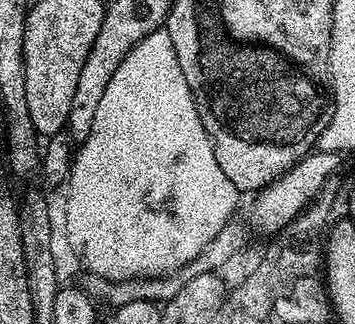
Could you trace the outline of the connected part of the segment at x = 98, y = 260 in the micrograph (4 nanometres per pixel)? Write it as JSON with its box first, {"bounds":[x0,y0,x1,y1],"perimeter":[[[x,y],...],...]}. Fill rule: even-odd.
{"bounds":[66,28,241,307],"perimeter":[[[165,28],[157,29],[152,35],[140,39],[140,43],[136,43],[130,54],[122,60],[120,67],[116,67],[116,75],[112,75],[112,83],[108,83],[108,87],[104,90],[104,96],[100,98],[96,119],[92,119],[92,131],[88,131],[88,139],[84,139],[73,154],[70,162],[70,179],[66,189],[68,234],[72,241],[72,247],[78,252],[86,273],[87,271],[95,273],[96,276],[103,277],[106,281],[134,281],[137,277],[162,277],[165,273],[175,272],[167,281],[146,281],[143,285],[108,286],[103,291],[102,297],[112,305],[111,307],[132,303],[133,300],[168,302],[172,299],[172,295],[176,295],[176,291],[180,291],[180,287],[187,285],[190,280],[196,279],[196,275],[221,270],[221,265],[228,264],[233,259],[234,252],[241,247],[241,227],[226,225],[240,200],[239,191],[228,180],[228,175],[224,175],[224,171],[220,171],[220,163],[216,163],[216,155],[212,151],[212,143],[204,131],[204,123],[200,123],[200,115],[196,111],[196,103],[192,99],[192,91],[188,87],[188,79],[184,79],[184,71],[180,71],[180,59],[176,59],[176,47],[166,34]]]}

